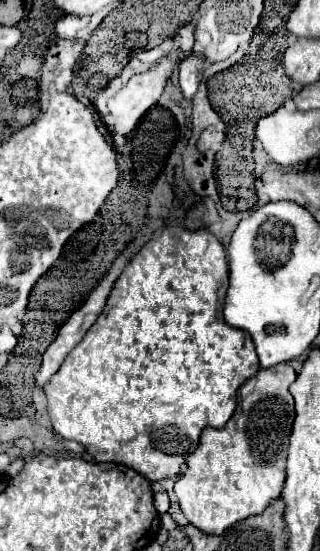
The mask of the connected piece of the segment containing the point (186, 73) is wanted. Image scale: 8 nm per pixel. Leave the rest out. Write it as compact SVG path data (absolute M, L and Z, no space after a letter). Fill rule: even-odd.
M187 55L179 65L179 85L181 85L183 97L189 101L195 97L199 89L203 67L205 67L205 59L201 55Z

